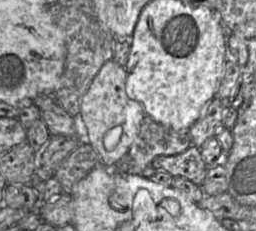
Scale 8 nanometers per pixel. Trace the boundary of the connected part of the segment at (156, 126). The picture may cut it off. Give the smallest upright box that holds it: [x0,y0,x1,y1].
[128,115,191,175]

